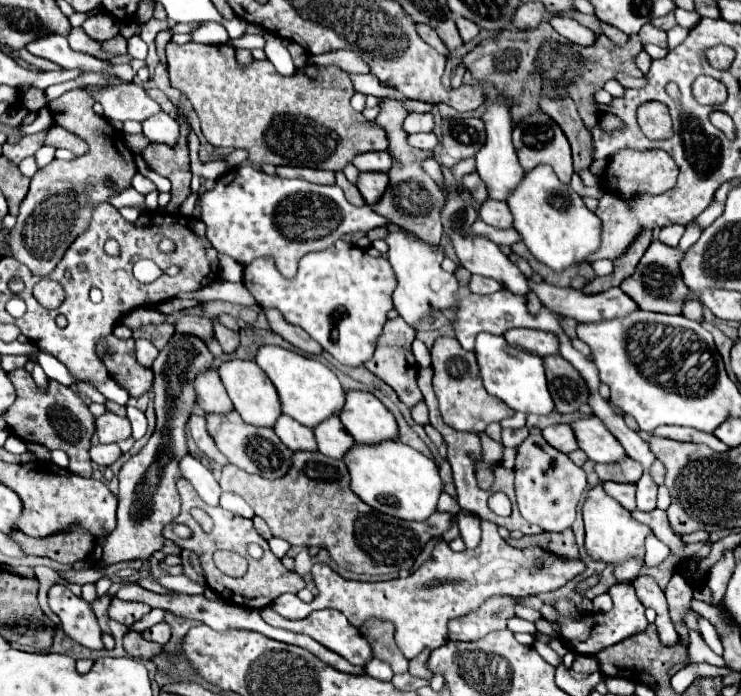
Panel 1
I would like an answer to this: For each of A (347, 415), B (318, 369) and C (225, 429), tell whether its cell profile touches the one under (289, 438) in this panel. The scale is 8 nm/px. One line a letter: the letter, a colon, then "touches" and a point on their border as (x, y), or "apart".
A: apart
B: touches (297, 420)
C: touches (281, 440)

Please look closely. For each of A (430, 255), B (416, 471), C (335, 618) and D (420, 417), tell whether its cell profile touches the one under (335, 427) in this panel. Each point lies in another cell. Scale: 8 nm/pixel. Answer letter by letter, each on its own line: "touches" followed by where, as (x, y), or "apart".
A: apart
B: touches (347, 451)
C: apart
D: apart

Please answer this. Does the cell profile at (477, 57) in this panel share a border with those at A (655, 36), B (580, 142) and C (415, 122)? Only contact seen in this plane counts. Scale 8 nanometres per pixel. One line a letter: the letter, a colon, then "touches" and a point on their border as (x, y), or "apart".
A: touches (641, 40)
B: touches (563, 98)
C: apart

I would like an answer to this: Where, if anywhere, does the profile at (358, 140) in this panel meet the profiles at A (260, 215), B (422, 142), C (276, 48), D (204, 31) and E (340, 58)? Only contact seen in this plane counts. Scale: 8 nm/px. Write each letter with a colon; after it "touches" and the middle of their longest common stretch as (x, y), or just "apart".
A: touches (254, 165)
B: apart
C: touches (277, 70)
D: touches (210, 43)
E: touches (328, 65)

